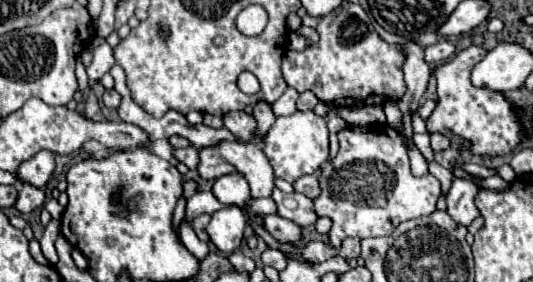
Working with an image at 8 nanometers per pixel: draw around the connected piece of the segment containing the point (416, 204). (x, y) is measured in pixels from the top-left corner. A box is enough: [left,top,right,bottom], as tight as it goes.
[315,124,441,248]

